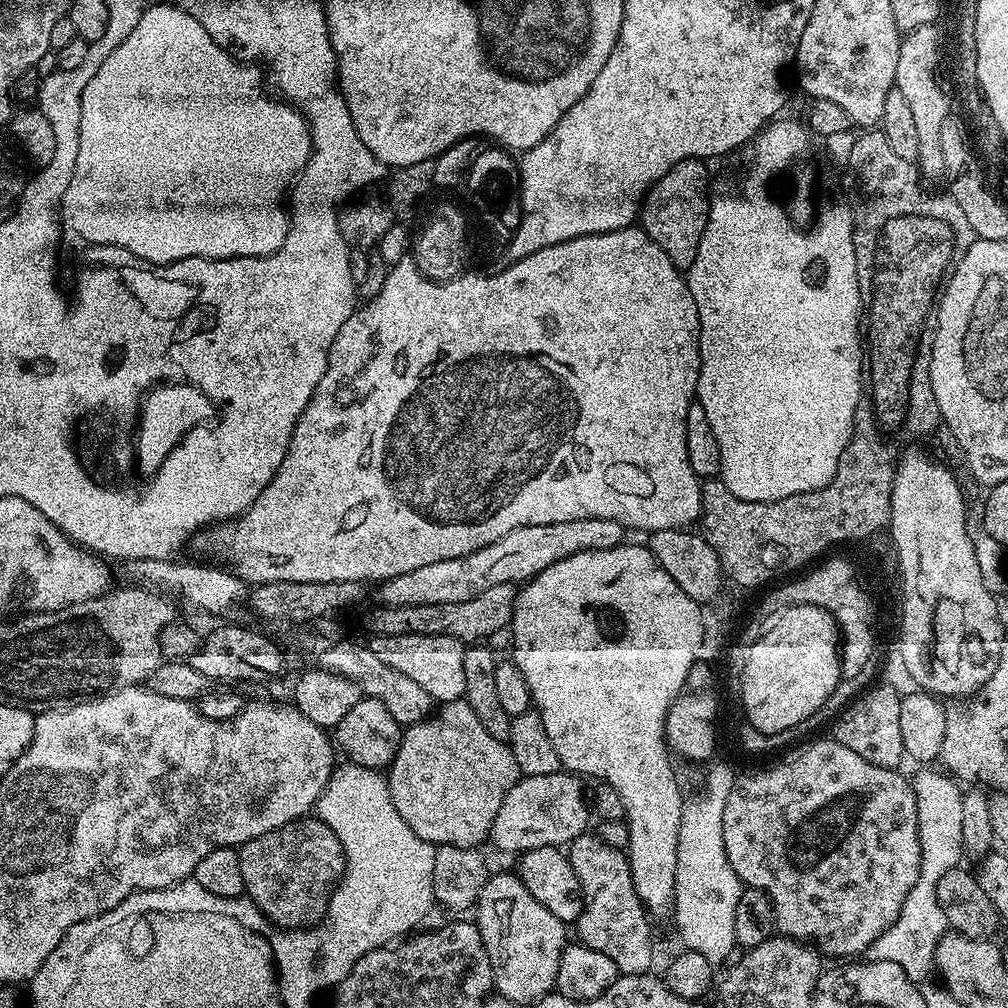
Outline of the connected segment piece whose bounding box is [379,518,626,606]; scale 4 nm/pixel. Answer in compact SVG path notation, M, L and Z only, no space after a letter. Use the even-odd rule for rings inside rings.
M574 518L574 522L550 522L550 526L522 526L518 530L510 530L510 534L498 538L498 542L474 550L462 558L430 562L430 566L422 566L418 570L410 570L410 574L398 574L383 581L379 585L379 603L390 606L430 606L446 602L466 602L470 598L478 598L478 594L482 594L482 590L490 590L490 586L527 582L542 570L554 566L554 562L562 562L562 558L570 558L574 554L590 550L610 550L625 543L624 535L626 535L624 525L610 518Z

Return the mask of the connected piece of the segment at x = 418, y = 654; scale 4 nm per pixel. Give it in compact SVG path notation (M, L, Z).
M398 634L397 636L372 636L368 648L379 661L386 662L394 670L414 678L419 686L430 694L435 702L461 699L466 690L466 658L464 641L453 636L423 636L422 634Z

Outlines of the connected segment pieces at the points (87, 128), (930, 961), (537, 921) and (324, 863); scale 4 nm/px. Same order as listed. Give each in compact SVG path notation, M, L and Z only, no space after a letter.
M149 3L131 21L126 38L122 38L122 43L112 51L110 58L98 66L98 74L94 74L94 78L86 82L86 90L82 90L82 130L78 130L78 158L64 185L64 196L58 203L63 227L65 224L74 235L81 236L85 245L110 244L115 248L125 248L147 264L157 266L173 264L191 256L201 256L207 260L229 260L239 256L274 254L284 245L288 233L290 212L286 207L286 193L310 158L312 132L299 108L275 95L267 96L263 88L266 88L265 73L259 67L241 62L219 48L214 38L206 34L200 19L189 9L187 12L176 4Z
M921 767L921 772L911 773L910 783L914 790L914 798L918 806L918 830L920 831L920 877L918 882L906 894L904 908L899 918L887 928L883 934L872 943L870 956L873 960L882 962L894 962L906 970L906 974L914 982L924 982L933 975L936 963L936 947L938 942L949 931L950 925L942 906L938 902L938 882L942 874L946 874L952 868L961 863L960 856L965 855L962 840L962 804L964 792L944 772L935 772L935 767Z
M508 872L489 875L480 891L480 899L474 905L475 912L474 923L480 929L486 954L490 954L490 962L494 966L495 991L510 998L510 1002L518 1002L522 1006L530 1006L535 1000L549 995L556 987L560 951L566 943L566 925L554 918L554 914L550 914L550 910L546 910L546 906L542 906L534 894L530 894L530 890L526 890L519 875L512 873L511 876Z
M301 818L239 845L247 899L253 900L273 924L303 930L324 919L330 886L344 875L342 842L319 818Z

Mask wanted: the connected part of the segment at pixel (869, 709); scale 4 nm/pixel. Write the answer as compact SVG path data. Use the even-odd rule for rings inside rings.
M877 684L877 688L862 693L849 708L847 705L835 717L834 739L854 750L854 754L866 758L866 762L874 762L874 766L899 769L900 763L906 760L901 735L901 697L888 684Z

